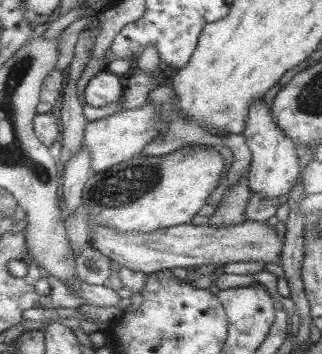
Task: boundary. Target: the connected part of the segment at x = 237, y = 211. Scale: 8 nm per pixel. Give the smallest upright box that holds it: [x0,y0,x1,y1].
[208,177,252,226]

